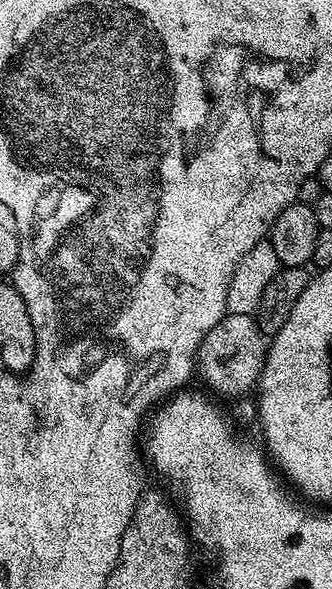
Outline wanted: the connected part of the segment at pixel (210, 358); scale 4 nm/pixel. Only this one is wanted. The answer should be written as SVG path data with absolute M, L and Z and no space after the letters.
M227 313L218 321L216 328L212 328L208 336L204 336L196 355L197 377L202 377L207 382L205 385L219 399L238 398L249 390L251 393L262 374L267 349L268 338L258 327L257 317Z

